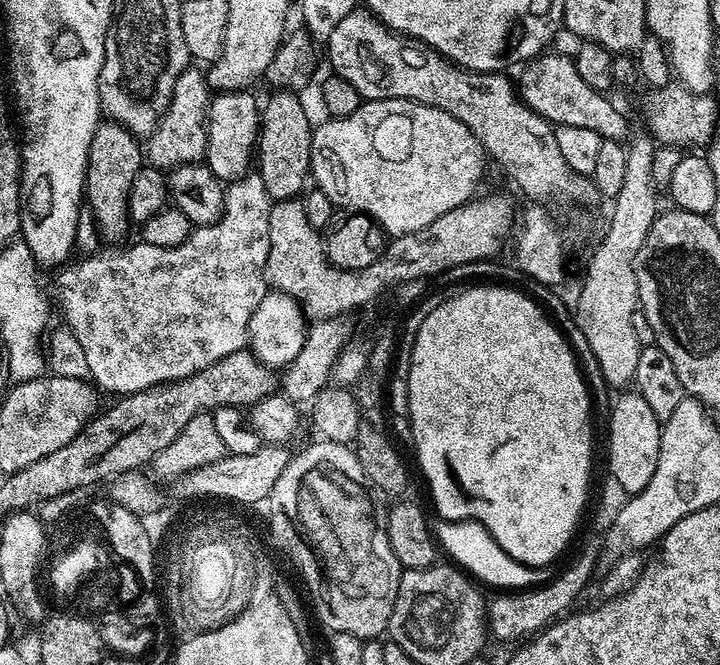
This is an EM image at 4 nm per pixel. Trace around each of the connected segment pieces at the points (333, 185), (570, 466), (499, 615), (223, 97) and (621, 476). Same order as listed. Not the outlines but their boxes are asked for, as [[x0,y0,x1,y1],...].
[[310,100,485,237],[406,284,594,568],[486,543,602,642],[204,91,261,182],[608,390,662,494]]

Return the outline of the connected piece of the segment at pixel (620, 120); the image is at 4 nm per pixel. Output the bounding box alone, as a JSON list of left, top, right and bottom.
[518,52,629,141]

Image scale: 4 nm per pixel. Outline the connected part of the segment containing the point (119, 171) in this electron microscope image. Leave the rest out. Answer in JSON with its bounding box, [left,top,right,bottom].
[84,119,145,242]

